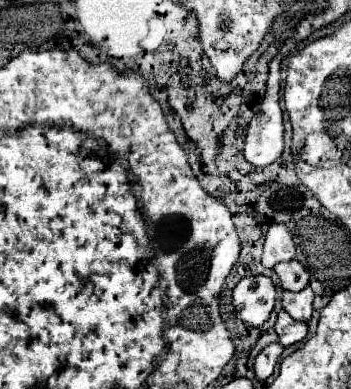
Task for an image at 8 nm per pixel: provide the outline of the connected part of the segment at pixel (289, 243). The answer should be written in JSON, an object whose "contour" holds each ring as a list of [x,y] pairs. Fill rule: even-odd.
{"contour":[[[271,225],[263,245],[261,265],[273,269],[281,261],[291,261],[295,257],[295,243],[285,225]]]}

